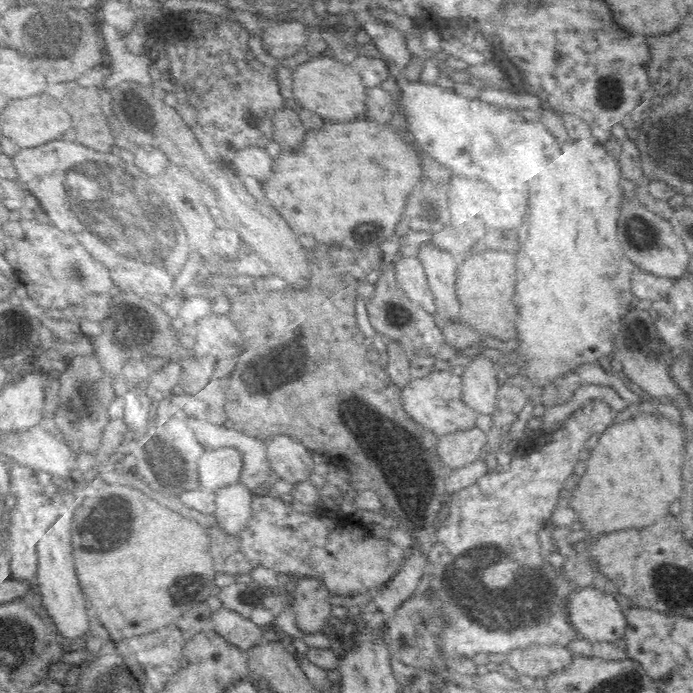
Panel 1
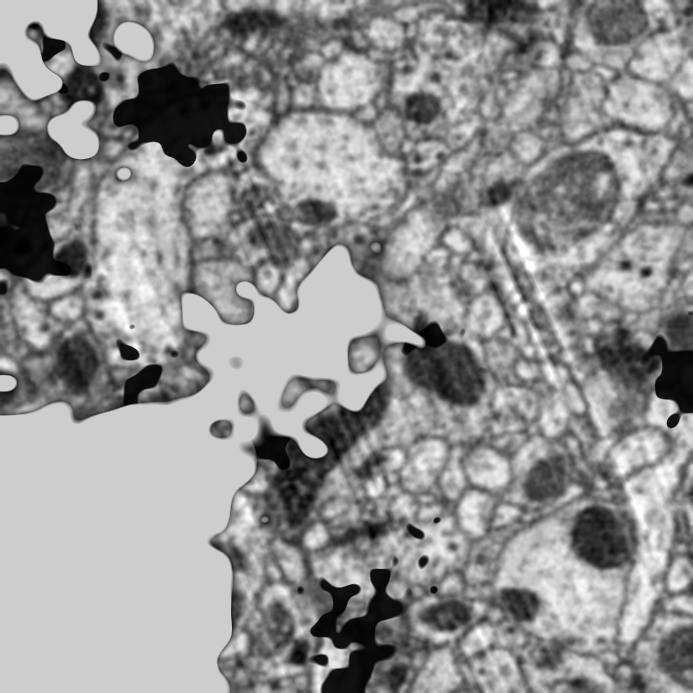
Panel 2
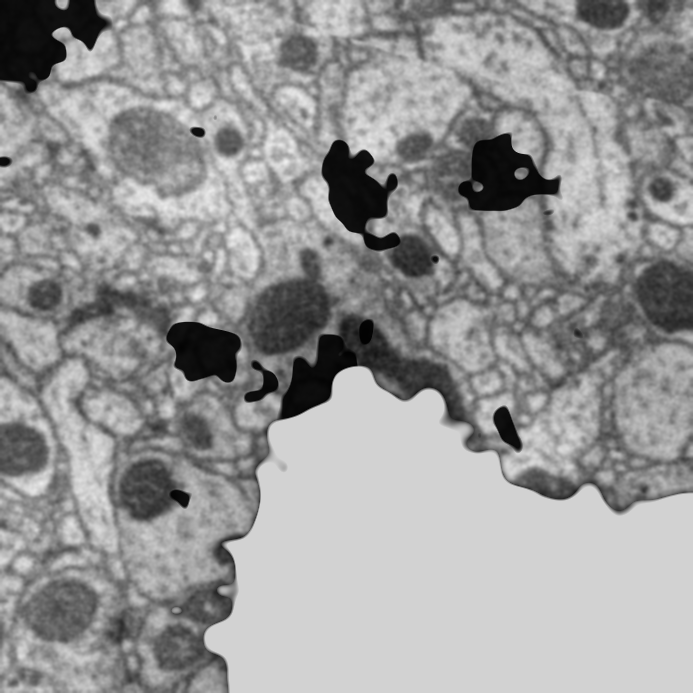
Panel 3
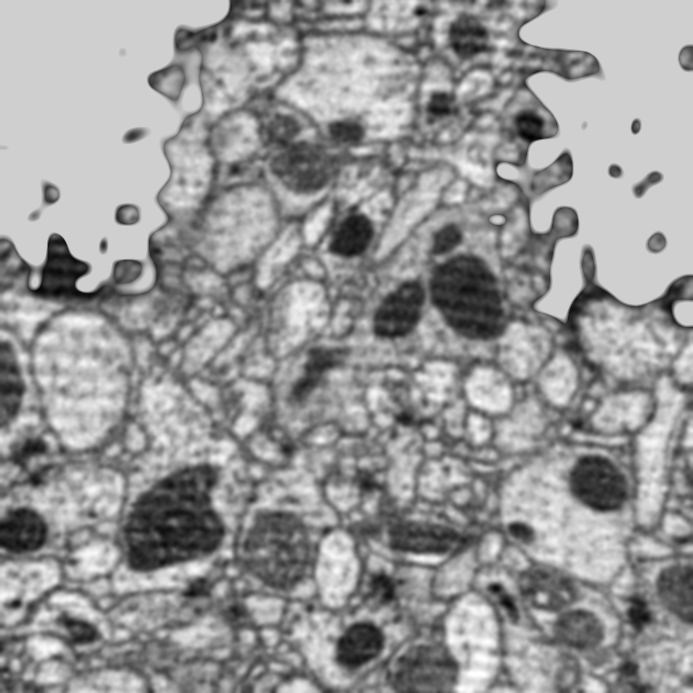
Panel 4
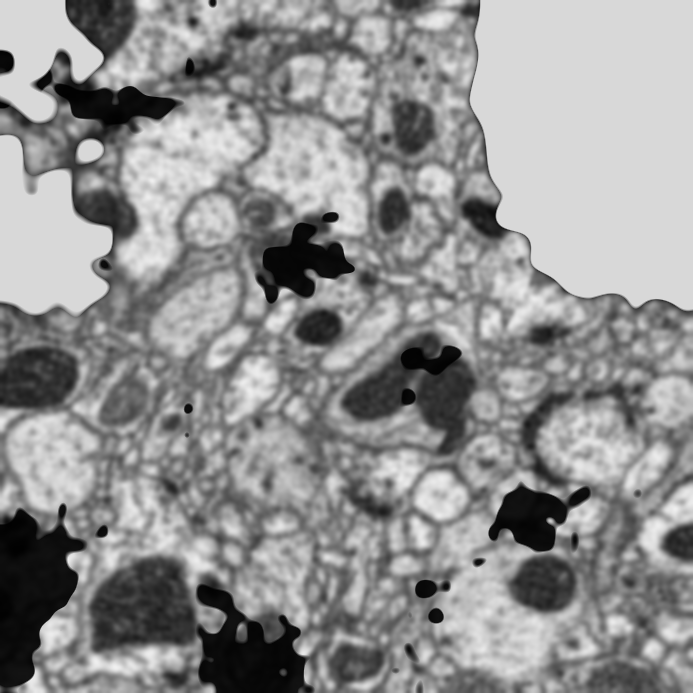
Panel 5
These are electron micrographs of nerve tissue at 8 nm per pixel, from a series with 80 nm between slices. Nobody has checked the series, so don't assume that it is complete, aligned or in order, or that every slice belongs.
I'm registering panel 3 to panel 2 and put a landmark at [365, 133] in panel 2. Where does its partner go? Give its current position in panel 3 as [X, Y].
[357, 74]

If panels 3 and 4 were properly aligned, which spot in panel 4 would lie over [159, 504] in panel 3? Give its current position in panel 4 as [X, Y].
[587, 498]

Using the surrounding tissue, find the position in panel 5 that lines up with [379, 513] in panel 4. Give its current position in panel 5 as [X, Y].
[333, 646]

